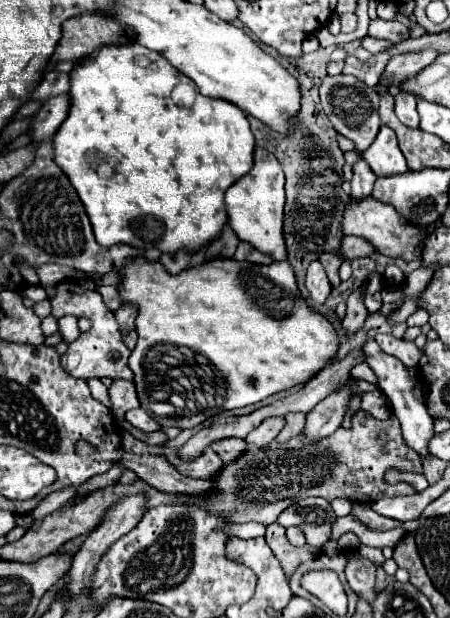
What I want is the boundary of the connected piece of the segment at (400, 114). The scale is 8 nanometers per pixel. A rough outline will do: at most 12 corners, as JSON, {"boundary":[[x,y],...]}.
{"boundary":[[395,94],[395,114],[411,128],[419,126],[415,98]]}

